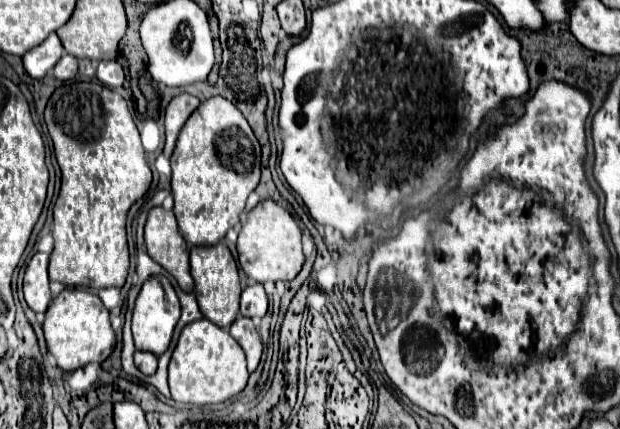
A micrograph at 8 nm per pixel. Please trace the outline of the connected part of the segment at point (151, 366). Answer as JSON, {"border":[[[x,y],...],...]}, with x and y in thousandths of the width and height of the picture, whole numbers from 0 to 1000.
{"border":[[[218,821],[218,853],[221,853],[231,872],[244,876],[244,872],[250,872],[250,862],[253,862],[253,830],[244,825],[244,821]]]}

